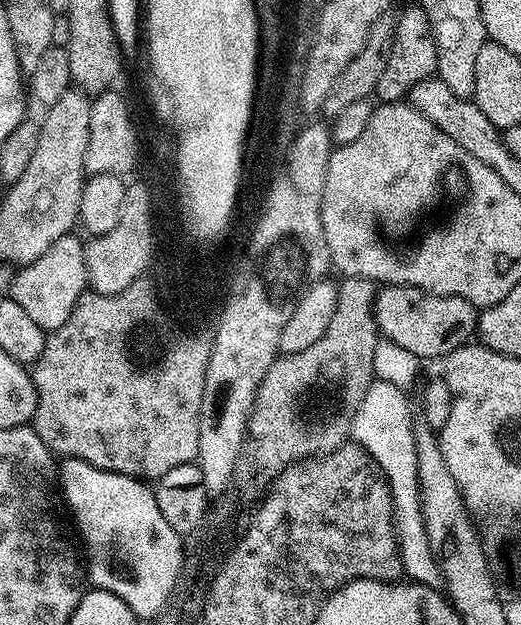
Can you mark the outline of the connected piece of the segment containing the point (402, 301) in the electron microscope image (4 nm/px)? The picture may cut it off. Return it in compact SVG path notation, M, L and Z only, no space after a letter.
M390 284L378 291L373 301L373 317L378 333L384 339L411 350L422 361L432 356L444 358L460 348L477 331L478 309L458 296L436 296L422 288L410 288L408 284Z

